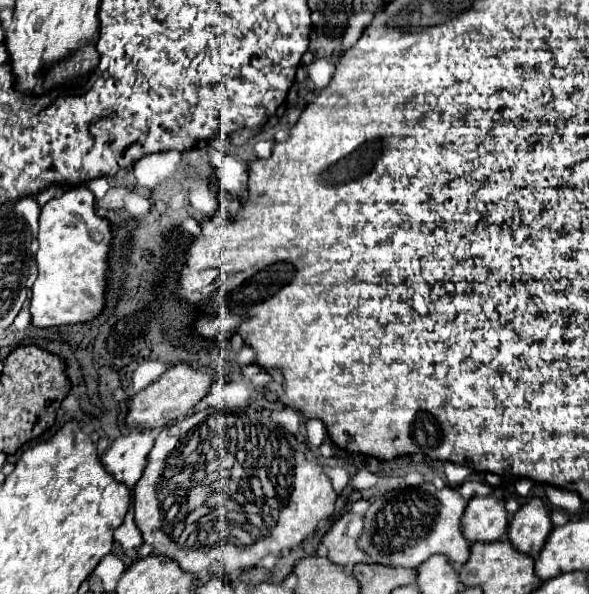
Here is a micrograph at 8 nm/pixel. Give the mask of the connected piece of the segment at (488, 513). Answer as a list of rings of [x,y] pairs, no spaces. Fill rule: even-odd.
[[[473,496],[463,516],[463,534],[469,542],[495,542],[507,534],[509,514],[505,500],[489,496]]]

